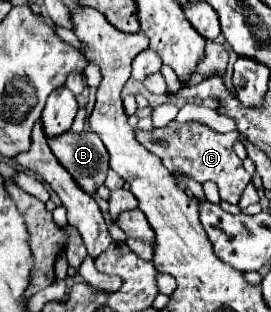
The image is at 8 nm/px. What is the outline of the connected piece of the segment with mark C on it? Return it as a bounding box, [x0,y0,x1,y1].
[152,121,250,203]

